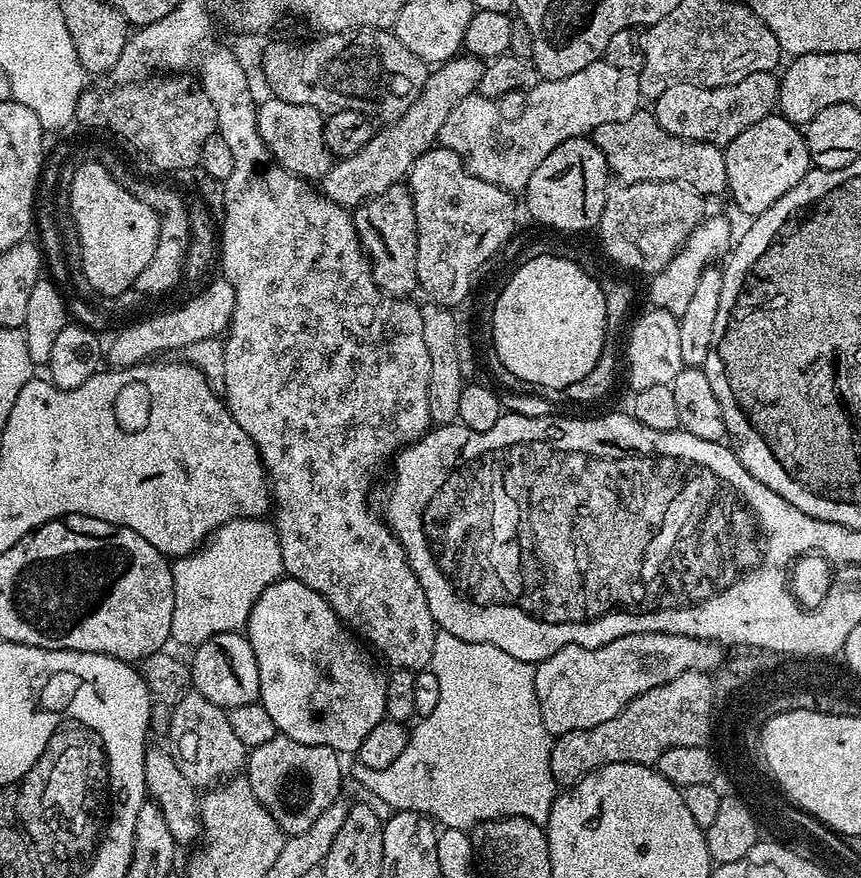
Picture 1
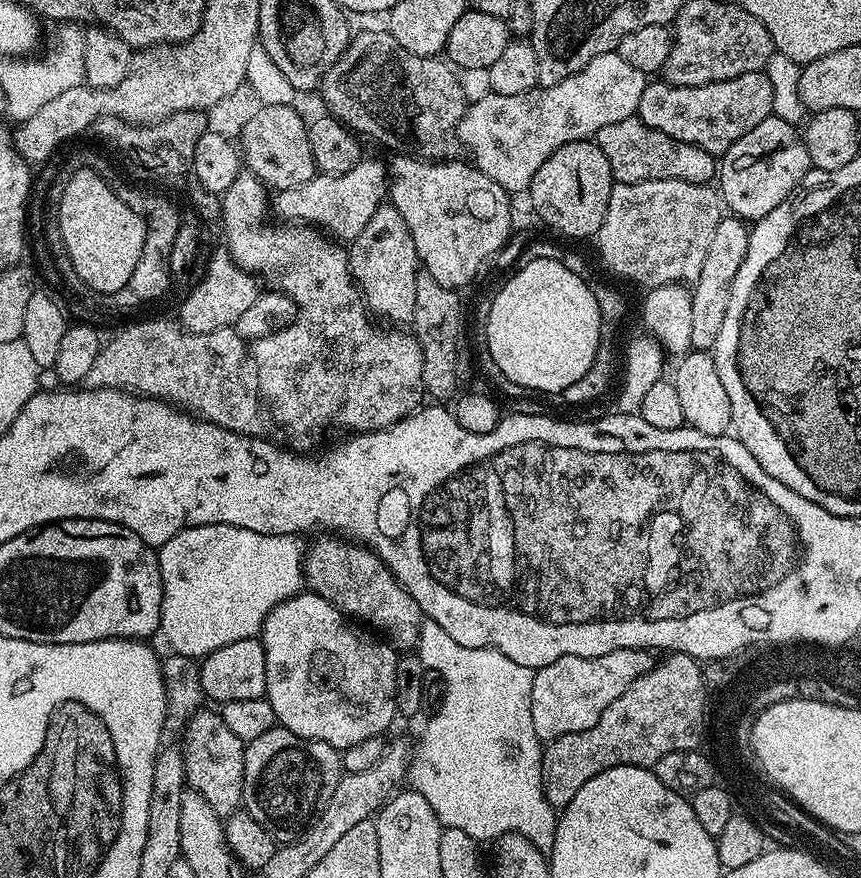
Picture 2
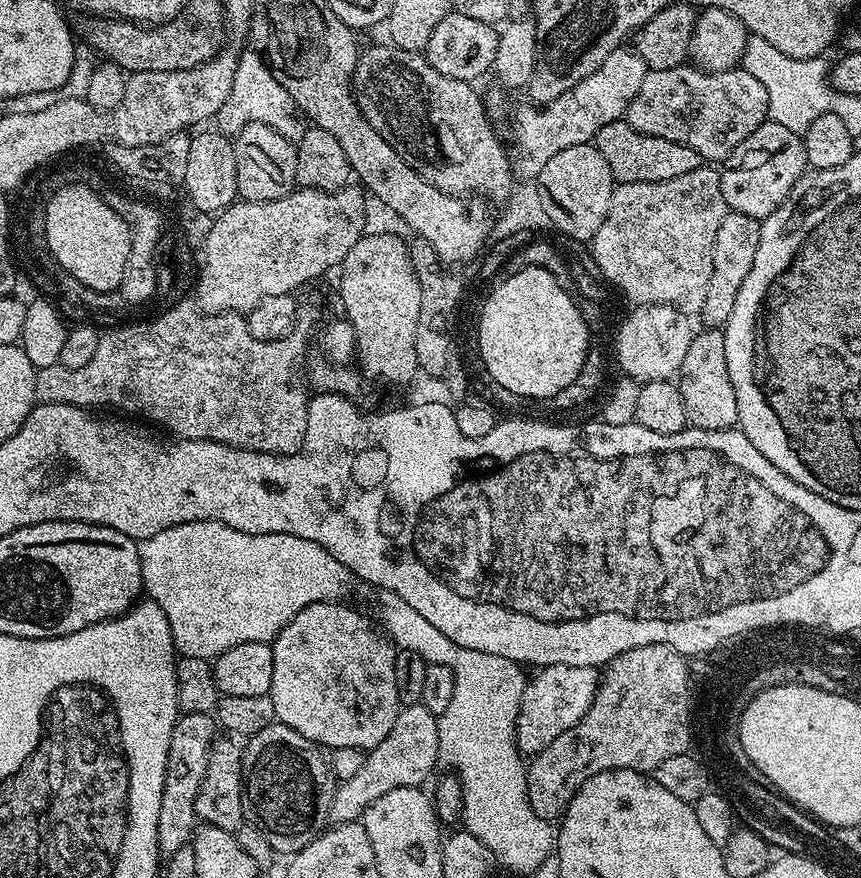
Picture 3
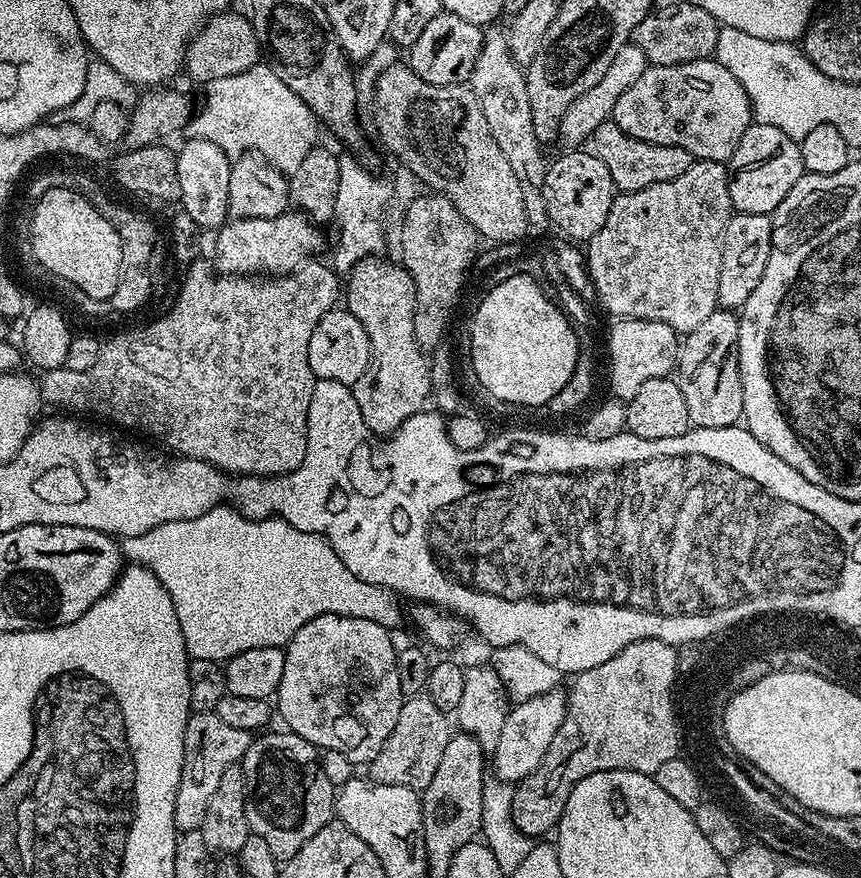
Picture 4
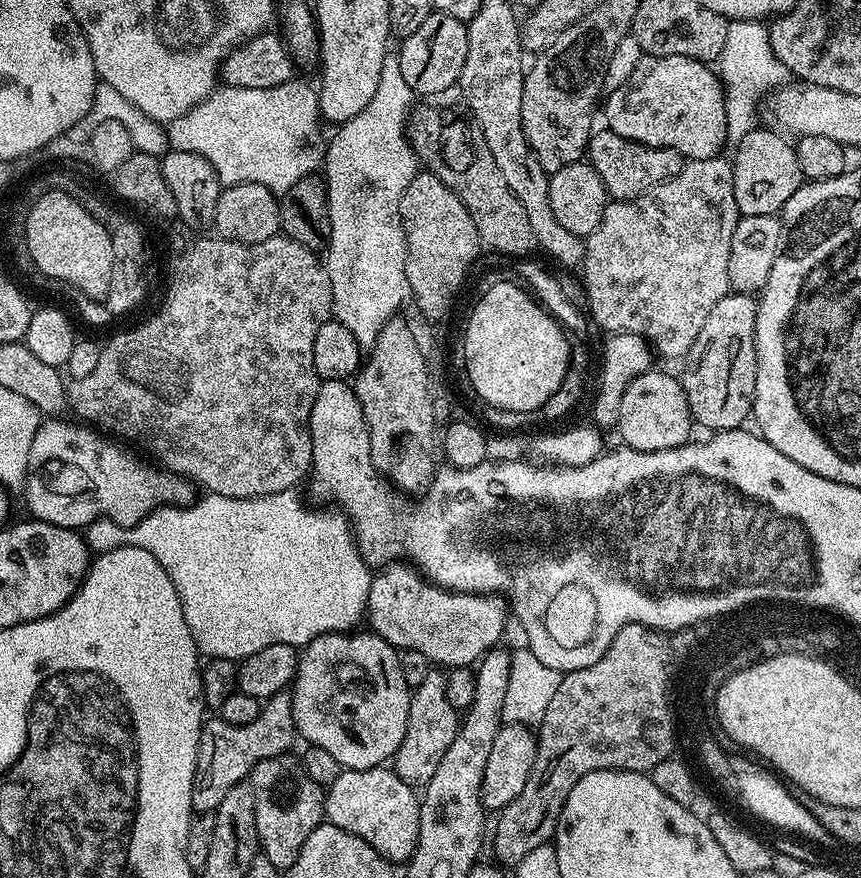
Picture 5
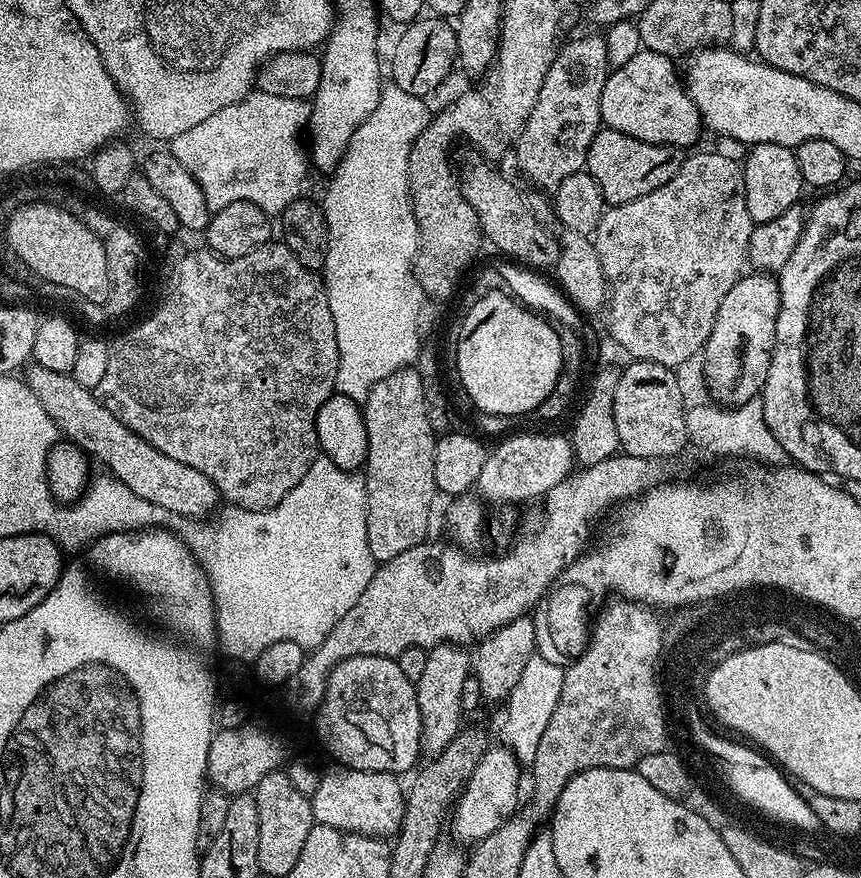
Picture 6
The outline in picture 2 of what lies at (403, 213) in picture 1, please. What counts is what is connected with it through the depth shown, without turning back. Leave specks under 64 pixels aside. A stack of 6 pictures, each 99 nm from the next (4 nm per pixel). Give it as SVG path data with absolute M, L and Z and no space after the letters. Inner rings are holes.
M391 202L381 204L374 218L366 222L366 230L351 241L347 253L352 279L356 281L369 313L375 314L381 321L392 320L384 322L396 326L407 325L414 314L414 294L418 294L416 276L422 265L414 250L414 238L410 238L410 230L402 214Z

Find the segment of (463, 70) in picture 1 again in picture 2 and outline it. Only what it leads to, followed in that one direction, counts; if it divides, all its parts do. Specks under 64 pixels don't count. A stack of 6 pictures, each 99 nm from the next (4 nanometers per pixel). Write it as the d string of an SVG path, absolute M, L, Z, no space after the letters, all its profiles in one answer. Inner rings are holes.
M361 159L359 164L346 170L341 176L326 176L317 174L310 182L302 182L302 186L290 186L290 190L276 192L274 196L274 212L281 216L284 222L295 222L305 226L315 226L323 230L329 237L340 242L351 242L362 230L366 230L366 222L374 218L381 204L385 203L388 194L388 177L385 165L376 160Z

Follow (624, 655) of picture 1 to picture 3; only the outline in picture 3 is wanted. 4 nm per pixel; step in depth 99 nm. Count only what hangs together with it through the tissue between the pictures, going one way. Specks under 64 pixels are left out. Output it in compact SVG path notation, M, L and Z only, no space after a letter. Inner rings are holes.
M546 664L537 672L540 673L524 685L520 713L516 719L516 744L524 754L542 751L554 742L554 738L558 738L558 734L578 723L590 710L602 679L601 673L590 666Z

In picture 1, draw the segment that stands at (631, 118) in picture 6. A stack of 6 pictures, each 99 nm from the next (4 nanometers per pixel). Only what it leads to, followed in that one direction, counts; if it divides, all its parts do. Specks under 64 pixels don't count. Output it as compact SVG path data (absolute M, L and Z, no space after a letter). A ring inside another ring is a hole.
M759 72L742 78L742 82L717 88L675 84L651 101L650 111L666 134L694 142L727 146L734 142L734 138L738 138L738 134L742 134L742 130L750 130L754 122L762 122L762 118L773 115L777 111L779 99L780 81L777 73Z

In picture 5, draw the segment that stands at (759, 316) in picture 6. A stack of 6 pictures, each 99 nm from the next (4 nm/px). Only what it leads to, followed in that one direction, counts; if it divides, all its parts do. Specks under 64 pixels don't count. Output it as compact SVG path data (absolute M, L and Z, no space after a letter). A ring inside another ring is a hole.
M729 291L714 305L706 323L694 338L686 357L682 383L690 414L697 425L712 428L713 433L730 432L741 427L744 419L752 416L752 403L756 393L756 329L755 295Z

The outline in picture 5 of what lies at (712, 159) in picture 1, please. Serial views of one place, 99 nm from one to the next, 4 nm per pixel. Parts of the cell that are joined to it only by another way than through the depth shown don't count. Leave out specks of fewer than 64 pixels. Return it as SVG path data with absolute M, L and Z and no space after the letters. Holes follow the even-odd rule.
M607 130L593 131L588 139L587 163L602 178L602 186L608 191L612 200L633 200L646 190L674 178L684 169L684 156L678 150L646 146L642 142L634 142L630 138L622 138L622 134L614 134Z

